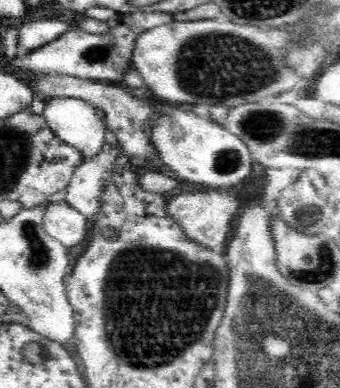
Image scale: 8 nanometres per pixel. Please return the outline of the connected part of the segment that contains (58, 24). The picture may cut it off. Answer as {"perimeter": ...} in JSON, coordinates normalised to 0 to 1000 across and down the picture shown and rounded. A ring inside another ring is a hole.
{"perimeter":[[[156,46],[74,57],[53,77],[53,129],[62,137],[97,134],[174,98],[209,72],[209,62]]]}

